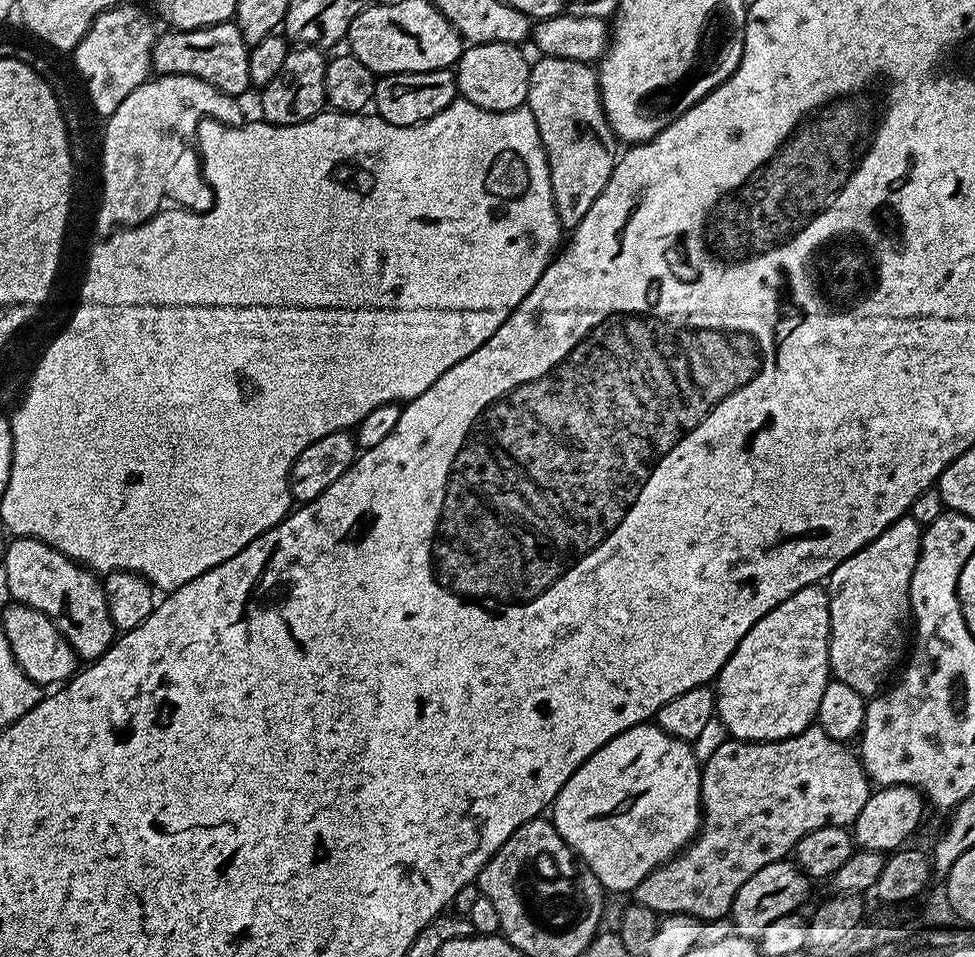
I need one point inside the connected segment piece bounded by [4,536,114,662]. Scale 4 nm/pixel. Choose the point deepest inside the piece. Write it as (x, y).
(72, 596)

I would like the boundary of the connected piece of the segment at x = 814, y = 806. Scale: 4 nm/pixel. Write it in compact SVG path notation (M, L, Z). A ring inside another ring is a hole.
M818 726L802 730L802 734L794 734L785 740L763 740L761 744L753 744L747 740L724 739L722 746L718 746L718 750L714 750L714 754L710 754L710 758L703 761L700 770L700 811L702 813L700 831L683 852L673 856L659 868L655 868L650 875L642 878L642 882L638 882L634 890L635 903L664 916L694 916L701 922L727 917L732 910L734 894L738 894L742 885L748 879L754 878L754 874L758 874L762 866L770 866L770 862L785 859L795 849L796 843L806 838L806 834L810 834L810 830L822 830L822 826L848 828L858 818L858 814L862 814L862 806L866 806L870 795L870 781L868 775L864 773L864 766L860 762L859 755L848 748L851 747L845 741L830 738L830 734L826 734L826 730Z

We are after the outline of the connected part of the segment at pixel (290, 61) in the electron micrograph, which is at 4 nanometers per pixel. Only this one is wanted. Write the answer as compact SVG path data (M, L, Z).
M296 46L286 54L282 70L270 78L270 82L259 93L260 112L269 124L294 126L314 118L326 108L326 66L329 57L316 46Z

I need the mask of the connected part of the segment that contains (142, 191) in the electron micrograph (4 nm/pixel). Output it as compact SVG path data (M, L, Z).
M174 74L173 76L153 75L151 78L145 80L142 86L138 86L138 90L134 90L134 94L130 94L126 97L126 99L122 101L122 106L118 106L118 110L114 110L114 114L110 114L103 121L104 153L100 156L100 172L104 175L104 185L100 188L100 209L96 212L96 228L100 231L99 235L101 237L111 236L113 232L132 228L135 224L144 224L148 220L151 220L152 217L167 204L178 208L186 208L189 212L207 212L214 203L214 197L212 195L212 188L208 184L208 180L204 177L196 132L200 128L202 121L206 119L216 120L219 124L230 124L233 126L243 125L246 117L244 117L244 108L240 103L241 101L237 99L237 97L226 94L214 86L210 86L210 82L202 82L202 78L183 76L182 74Z

